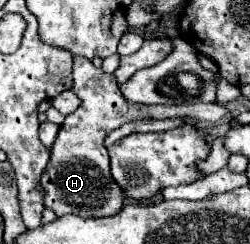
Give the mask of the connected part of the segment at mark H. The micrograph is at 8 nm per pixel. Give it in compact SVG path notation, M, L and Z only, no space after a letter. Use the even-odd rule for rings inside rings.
M73 58L73 92L81 98L81 106L65 116L63 126L59 128L57 140L51 148L51 160L41 176L41 186L45 188L45 206L55 210L57 216L77 214L83 218L89 216L113 216L123 206L123 190L113 182L109 172L109 154L103 148L105 136L119 128L121 124L139 120L139 118L193 118L217 122L229 114L225 106L191 102L183 106L145 106L129 104L117 86L113 74L105 74L101 68L95 68L91 60Z

